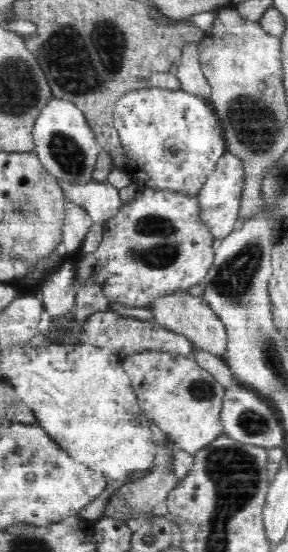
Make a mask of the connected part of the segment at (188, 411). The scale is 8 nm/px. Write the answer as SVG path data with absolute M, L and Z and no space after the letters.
M137 353L121 357L121 362L134 387L142 414L167 434L166 440L175 448L193 455L226 434L222 423L225 387L191 356L171 362L171 358L163 358L163 353Z

